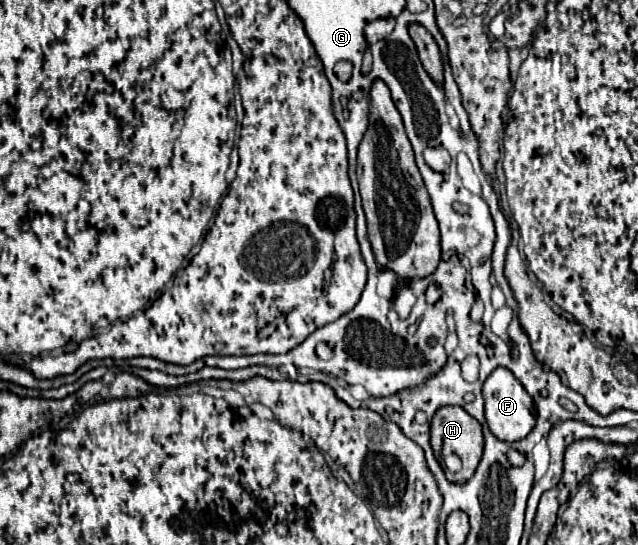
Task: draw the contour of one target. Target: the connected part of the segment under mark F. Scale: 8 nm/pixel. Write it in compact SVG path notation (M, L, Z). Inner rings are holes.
M495 368L487 380L483 382L483 398L485 398L485 420L489 430L503 442L517 442L525 438L535 422L537 422L537 410L533 398L527 394L523 384L513 376L507 368Z

